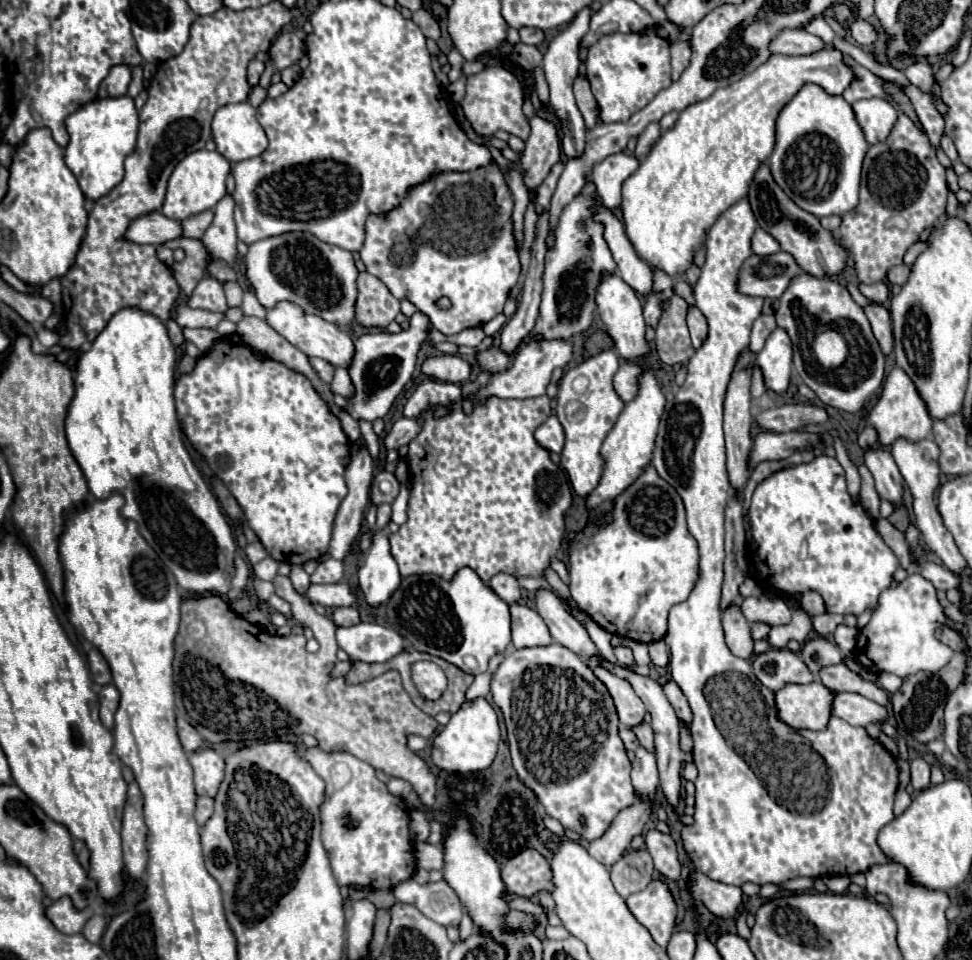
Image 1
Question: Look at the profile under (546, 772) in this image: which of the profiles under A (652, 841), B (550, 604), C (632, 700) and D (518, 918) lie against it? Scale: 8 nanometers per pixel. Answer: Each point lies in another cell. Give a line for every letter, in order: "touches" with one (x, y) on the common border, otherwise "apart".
A: apart
B: touches (569, 649)
C: touches (605, 687)
D: apart

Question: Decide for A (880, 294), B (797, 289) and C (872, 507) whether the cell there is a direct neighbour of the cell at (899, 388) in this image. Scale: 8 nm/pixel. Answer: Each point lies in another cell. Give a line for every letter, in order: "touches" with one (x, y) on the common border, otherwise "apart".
A: apart
B: touches (883, 381)
C: apart

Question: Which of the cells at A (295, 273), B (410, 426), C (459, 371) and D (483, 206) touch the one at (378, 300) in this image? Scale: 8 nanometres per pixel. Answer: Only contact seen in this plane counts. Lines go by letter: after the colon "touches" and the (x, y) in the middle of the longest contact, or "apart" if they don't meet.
A: touches (356, 296)
B: apart
C: apart
D: touches (384, 284)

